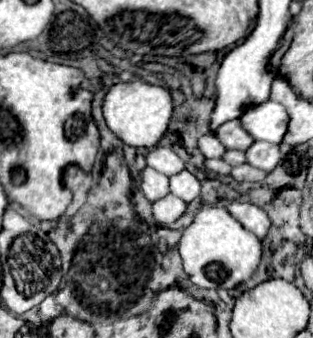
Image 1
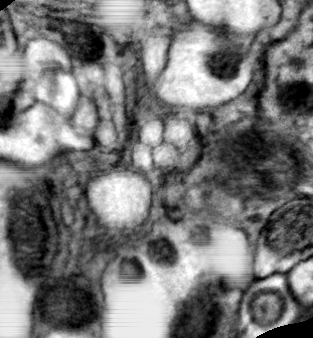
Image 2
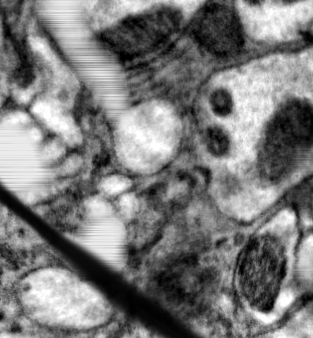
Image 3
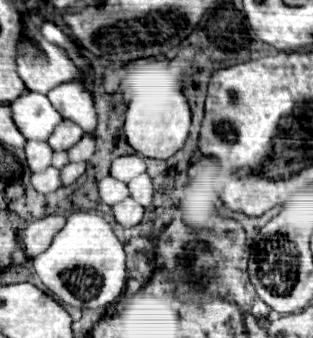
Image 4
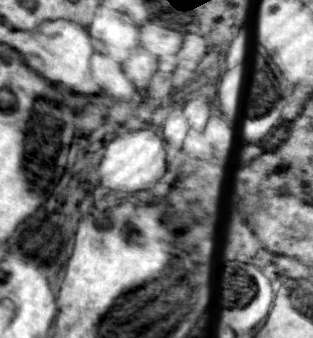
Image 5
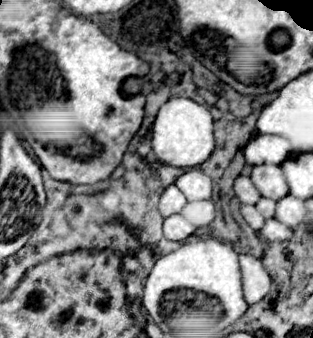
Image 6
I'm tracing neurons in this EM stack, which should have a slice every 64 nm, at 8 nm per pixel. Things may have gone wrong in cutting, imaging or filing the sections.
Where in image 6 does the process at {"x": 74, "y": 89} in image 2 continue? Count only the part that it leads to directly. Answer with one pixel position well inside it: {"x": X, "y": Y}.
{"x": 308, "y": 175}

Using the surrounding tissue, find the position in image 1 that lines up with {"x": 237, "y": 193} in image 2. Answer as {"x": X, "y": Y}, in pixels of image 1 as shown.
{"x": 93, "y": 237}

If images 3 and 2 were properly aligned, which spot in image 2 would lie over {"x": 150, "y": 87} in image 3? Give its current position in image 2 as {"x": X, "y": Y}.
{"x": 82, "y": 214}

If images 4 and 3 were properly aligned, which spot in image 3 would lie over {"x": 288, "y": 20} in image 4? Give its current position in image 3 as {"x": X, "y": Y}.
{"x": 278, "y": 18}

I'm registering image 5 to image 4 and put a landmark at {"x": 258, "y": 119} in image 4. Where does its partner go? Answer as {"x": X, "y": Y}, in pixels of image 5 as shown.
{"x": 118, "y": 272}

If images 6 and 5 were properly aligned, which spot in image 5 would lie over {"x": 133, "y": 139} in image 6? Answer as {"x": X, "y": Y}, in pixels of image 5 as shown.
{"x": 152, "y": 201}

